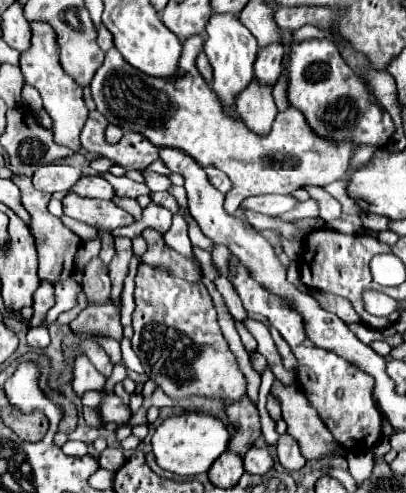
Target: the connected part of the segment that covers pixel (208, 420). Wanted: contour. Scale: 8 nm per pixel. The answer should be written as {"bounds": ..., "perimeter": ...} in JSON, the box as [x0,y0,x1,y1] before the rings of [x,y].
{"bounds":[152,411,230,477],"perimeter":[[[186,411],[164,419],[156,427],[156,433],[152,435],[152,453],[162,469],[176,473],[180,477],[190,477],[206,473],[210,465],[218,459],[218,455],[226,451],[228,439],[230,431],[224,421],[202,411]]]}

